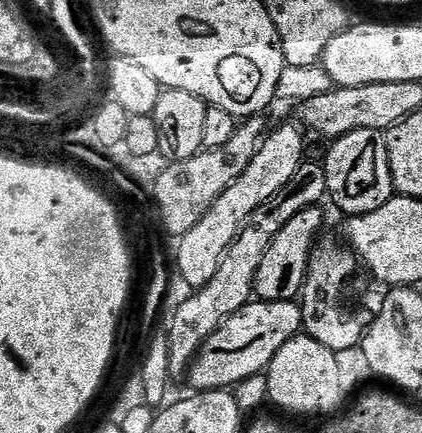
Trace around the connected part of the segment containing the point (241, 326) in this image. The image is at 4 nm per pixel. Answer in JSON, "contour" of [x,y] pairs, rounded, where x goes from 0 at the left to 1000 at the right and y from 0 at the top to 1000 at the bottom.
{"contour":[[[604,691],[505,767],[469,804],[469,818],[445,843],[453,898],[460,905],[512,905],[552,898],[578,873],[618,868],[640,848],[654,808],[718,764],[713,700],[675,693],[635,697]]]}

